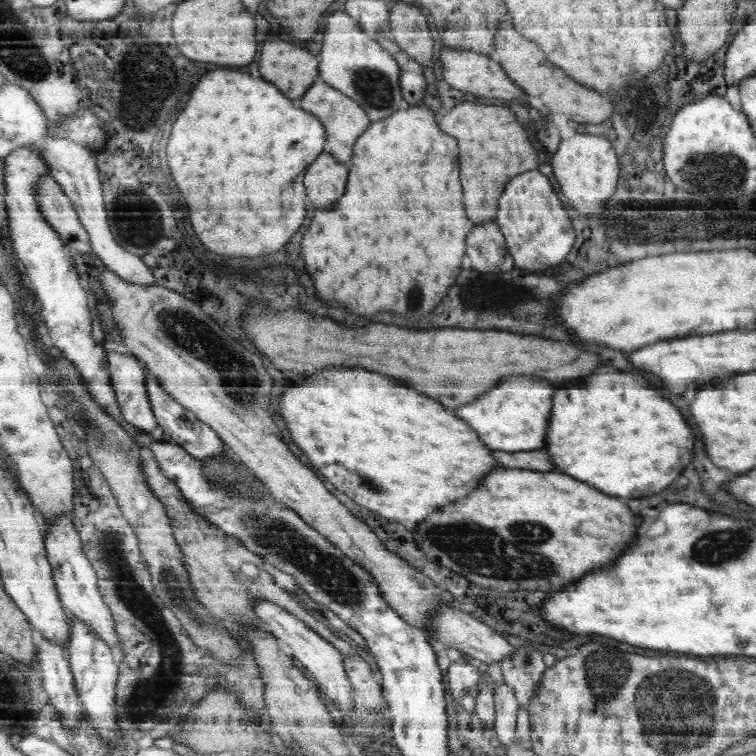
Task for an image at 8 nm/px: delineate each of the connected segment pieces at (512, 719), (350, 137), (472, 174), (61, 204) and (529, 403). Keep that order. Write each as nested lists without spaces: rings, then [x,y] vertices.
[[[506,683],[498,685],[493,690],[493,701],[495,719],[492,726],[495,728],[501,743],[509,746],[514,742],[519,702],[512,687],[509,687]]]
[[[317,80],[297,102],[302,109],[318,117],[325,125],[328,138],[324,151],[332,154],[338,161],[347,163],[353,156],[353,147],[356,146],[357,140],[371,126],[370,117],[365,109],[357,101],[346,97],[346,94],[340,93],[333,85],[326,84],[323,80]]]
[[[462,102],[450,109],[438,124],[442,124],[442,132],[462,144],[462,184],[466,184],[470,220],[474,220],[474,224],[496,220],[501,195],[511,179],[538,169],[538,156],[528,142],[528,134],[516,122],[516,115],[502,105]]]
[[[52,173],[42,179],[42,183],[38,187],[38,194],[43,213],[54,225],[54,228],[58,229],[66,244],[79,254],[93,252],[95,257],[89,230],[81,221],[75,203],[64,193],[64,188]]]
[[[512,376],[494,392],[486,392],[482,400],[466,404],[458,408],[458,416],[466,420],[468,424],[474,424],[474,430],[490,448],[504,450],[504,452],[518,452],[524,448],[542,448],[546,438],[546,426],[550,420],[552,410],[552,394],[554,388],[550,384],[544,384],[540,378],[534,376]]]

